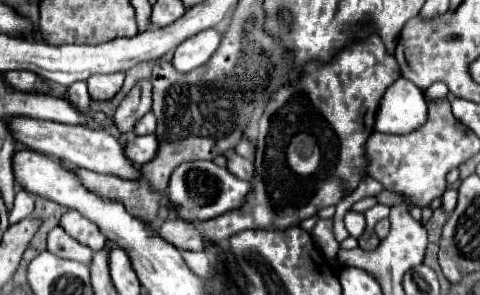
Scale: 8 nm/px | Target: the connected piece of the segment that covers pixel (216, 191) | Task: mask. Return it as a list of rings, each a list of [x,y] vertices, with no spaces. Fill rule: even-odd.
[[[188,161],[176,167],[176,171],[170,177],[168,189],[170,201],[174,201],[180,207],[180,215],[176,217],[186,217],[190,221],[208,221],[228,211],[240,209],[246,203],[252,185],[248,181],[234,177],[226,167],[218,167],[214,161]],[[202,165],[206,165],[208,169],[204,171]]]

